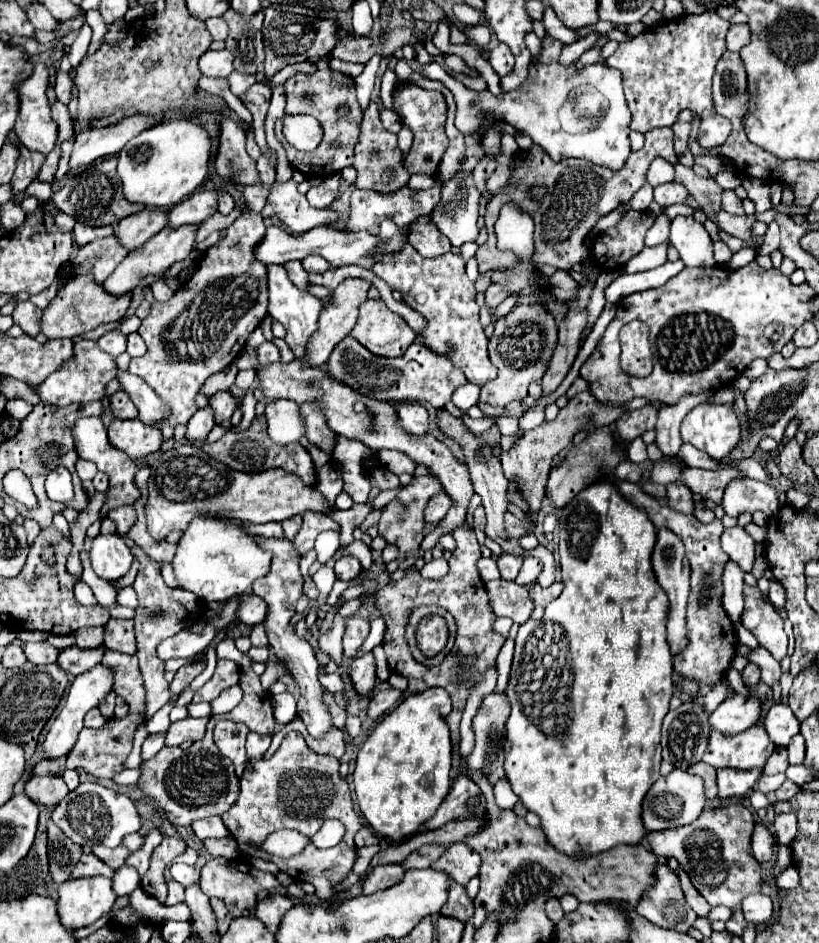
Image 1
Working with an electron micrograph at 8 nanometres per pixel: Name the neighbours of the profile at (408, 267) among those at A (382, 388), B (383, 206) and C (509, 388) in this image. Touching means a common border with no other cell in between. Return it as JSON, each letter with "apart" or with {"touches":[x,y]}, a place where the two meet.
{"A":{"touches":[444,356]},"B":"apart","C":{"touches":[491,363]}}

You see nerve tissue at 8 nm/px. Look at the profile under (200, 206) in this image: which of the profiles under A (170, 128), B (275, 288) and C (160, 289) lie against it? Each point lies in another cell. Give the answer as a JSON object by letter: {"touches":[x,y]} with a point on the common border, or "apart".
{"A":{"touches":[181,201]},"B":"apart","C":"apart"}

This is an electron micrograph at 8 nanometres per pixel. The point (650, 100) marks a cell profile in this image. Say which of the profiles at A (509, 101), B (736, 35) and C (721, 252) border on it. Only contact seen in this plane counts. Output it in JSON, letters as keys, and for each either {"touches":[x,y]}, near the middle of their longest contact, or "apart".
{"A":{"touches":[623,91]},"B":{"touches":[725,36]},"C":"apart"}

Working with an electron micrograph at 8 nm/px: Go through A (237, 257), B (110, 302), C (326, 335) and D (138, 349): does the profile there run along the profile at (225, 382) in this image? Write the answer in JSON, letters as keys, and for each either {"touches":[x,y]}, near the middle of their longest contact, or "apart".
{"A":{"touches":[212,375]},"B":"apart","C":"apart","D":"apart"}

